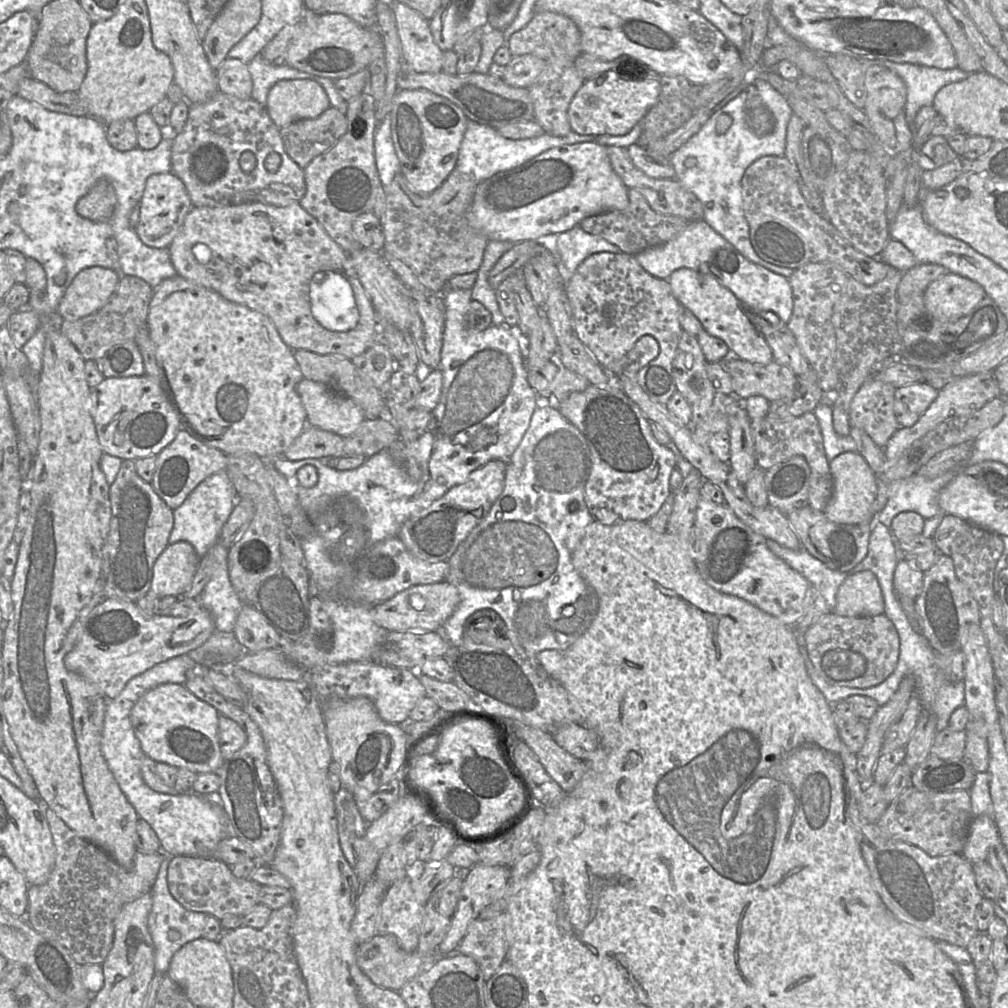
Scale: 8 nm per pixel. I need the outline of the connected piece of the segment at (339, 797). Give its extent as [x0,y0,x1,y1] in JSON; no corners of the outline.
[334,787,368,868]

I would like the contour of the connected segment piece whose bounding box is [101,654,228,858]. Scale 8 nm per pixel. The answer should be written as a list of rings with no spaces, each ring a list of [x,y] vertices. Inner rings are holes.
[[[188,655],[171,658],[163,661],[145,672],[133,677],[127,682],[121,693],[112,700],[109,700],[106,706],[105,720],[102,731],[102,754],[117,781],[121,791],[127,800],[134,807],[139,818],[146,821],[156,833],[162,852],[171,856],[193,856],[201,858],[211,858],[219,842],[228,836],[226,825],[226,816],[219,805],[216,795],[201,796],[193,792],[183,792],[179,794],[166,794],[152,790],[143,780],[141,775],[141,764],[146,754],[142,751],[139,740],[137,739],[133,726],[131,724],[131,710],[137,700],[150,689],[166,683],[184,684],[191,676],[195,674],[205,675],[204,669],[200,669],[195,661]]]

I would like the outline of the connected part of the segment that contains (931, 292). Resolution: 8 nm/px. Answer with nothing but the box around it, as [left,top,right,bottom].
[924,273,986,320]

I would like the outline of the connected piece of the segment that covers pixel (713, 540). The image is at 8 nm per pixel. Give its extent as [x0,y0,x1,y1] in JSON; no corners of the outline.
[692,496,810,625]

